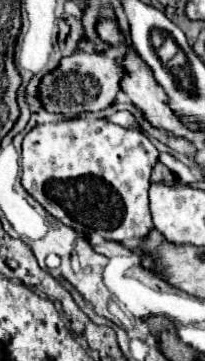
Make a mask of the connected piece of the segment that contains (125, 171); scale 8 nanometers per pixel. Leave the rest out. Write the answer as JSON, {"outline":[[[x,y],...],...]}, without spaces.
{"outline":[[[107,118],[37,124],[23,138],[21,182],[63,224],[125,244],[153,228],[147,190],[157,156],[159,152],[147,136],[111,124]]]}

